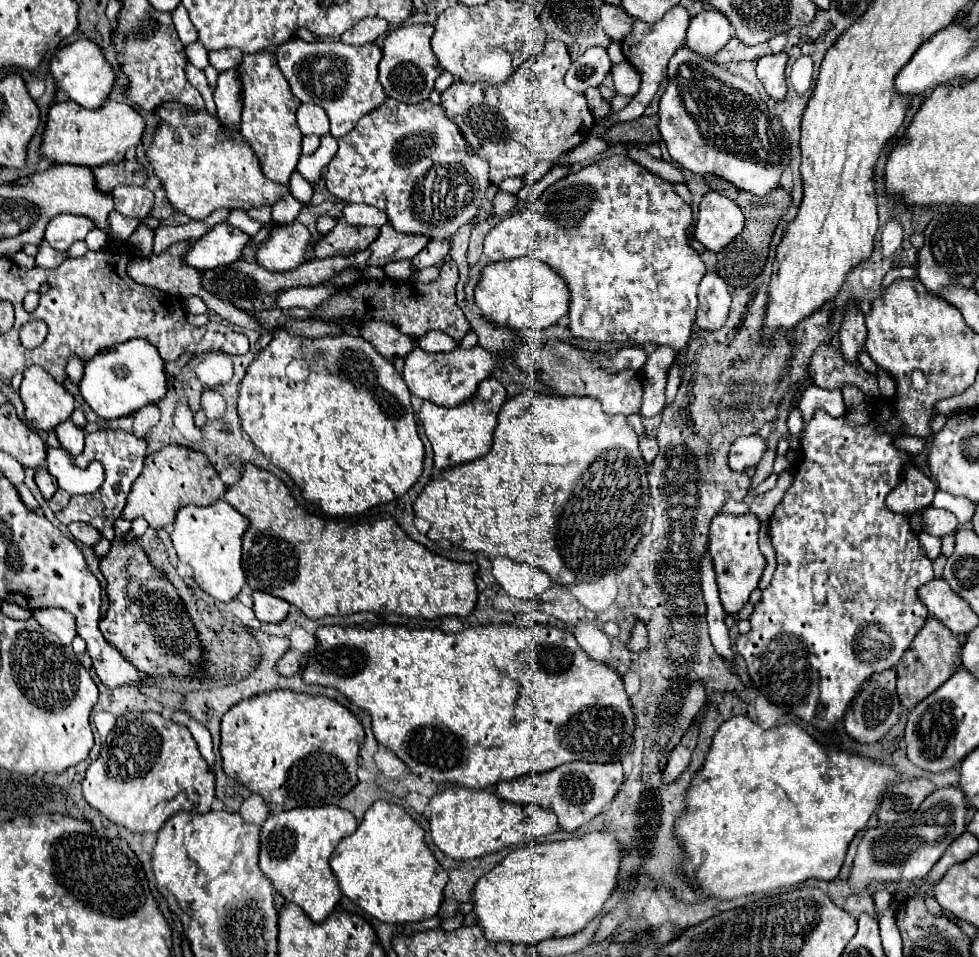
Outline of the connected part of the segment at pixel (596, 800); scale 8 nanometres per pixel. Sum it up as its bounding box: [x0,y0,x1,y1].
[496,762,624,832]

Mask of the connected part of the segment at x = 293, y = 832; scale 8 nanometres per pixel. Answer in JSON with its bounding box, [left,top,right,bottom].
[260,806,358,922]

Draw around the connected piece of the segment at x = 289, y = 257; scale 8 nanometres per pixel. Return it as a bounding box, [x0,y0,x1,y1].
[256,220,310,272]

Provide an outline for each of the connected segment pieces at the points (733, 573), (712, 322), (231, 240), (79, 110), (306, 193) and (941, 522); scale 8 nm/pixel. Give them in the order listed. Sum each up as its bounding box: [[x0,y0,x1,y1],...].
[[708,514,766,614],[696,274,730,332],[182,222,248,270],[40,100,144,168],[290,170,314,204],[922,506,958,538]]

